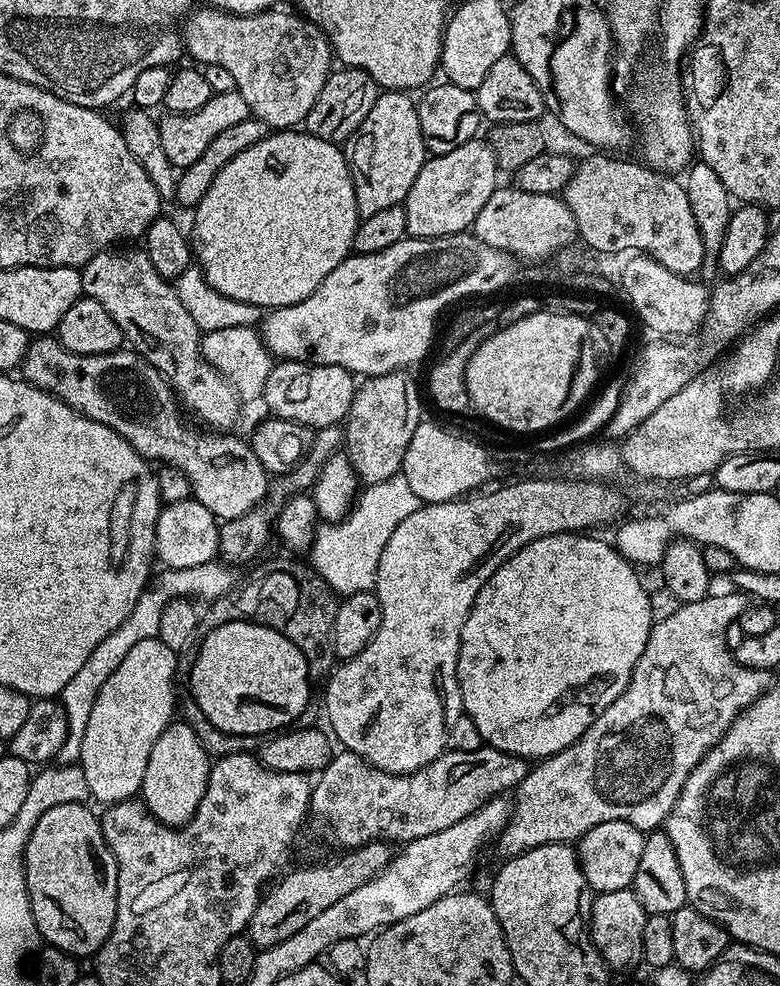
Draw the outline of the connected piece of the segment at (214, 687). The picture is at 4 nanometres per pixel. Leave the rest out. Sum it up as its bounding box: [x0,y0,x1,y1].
[190,620,308,738]

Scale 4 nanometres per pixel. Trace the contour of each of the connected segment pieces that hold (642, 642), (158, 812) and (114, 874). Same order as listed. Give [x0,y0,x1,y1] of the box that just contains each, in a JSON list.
[[456,532,653,762],[139,722,211,828],[24,803,118,958]]

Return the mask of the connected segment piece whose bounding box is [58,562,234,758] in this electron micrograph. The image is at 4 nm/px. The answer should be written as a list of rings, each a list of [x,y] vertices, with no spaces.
[[[213,562],[189,568],[164,568],[149,579],[138,602],[134,602],[134,610],[130,610],[130,618],[126,618],[126,622],[122,622],[122,626],[118,626],[118,630],[114,630],[110,638],[102,638],[102,642],[94,646],[94,654],[90,654],[90,658],[86,658],[86,663],[78,669],[78,674],[74,674],[74,678],[70,678],[66,686],[62,686],[58,702],[64,707],[66,714],[68,741],[64,744],[64,752],[72,755],[69,757],[79,757],[80,743],[85,737],[86,726],[89,725],[90,710],[93,709],[94,700],[109,676],[121,665],[122,658],[138,642],[159,637],[162,610],[166,610],[166,606],[175,600],[195,598],[197,601],[211,602],[222,594],[231,592],[234,587],[231,571],[233,572],[233,569],[227,563]]]

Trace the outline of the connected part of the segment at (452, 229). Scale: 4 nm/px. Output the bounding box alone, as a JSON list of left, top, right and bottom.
[404,138,498,240]

